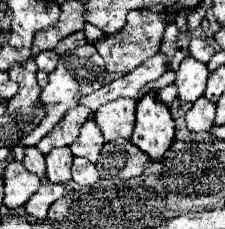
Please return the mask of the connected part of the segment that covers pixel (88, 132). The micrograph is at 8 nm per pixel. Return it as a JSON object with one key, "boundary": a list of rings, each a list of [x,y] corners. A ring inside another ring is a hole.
{"boundary":[[[87,120],[81,128],[81,134],[79,138],[71,144],[71,152],[73,156],[81,156],[81,158],[87,158],[91,164],[97,162],[99,158],[99,152],[103,148],[105,140],[101,136],[101,130],[97,128],[95,120]]]}

